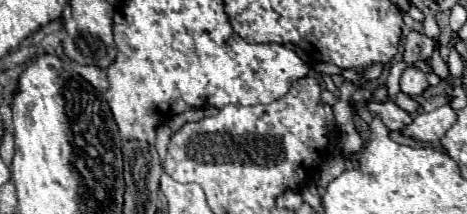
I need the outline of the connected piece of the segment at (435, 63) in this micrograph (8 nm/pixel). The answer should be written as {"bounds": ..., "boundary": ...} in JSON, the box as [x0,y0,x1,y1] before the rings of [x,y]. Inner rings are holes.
{"bounds":[431,41,450,80],"boundary":[[[437,41],[436,48],[432,54],[431,58],[431,67],[433,69],[434,74],[440,78],[440,80],[446,80],[450,74],[448,74],[448,66],[446,66],[446,62],[441,58],[439,48],[440,45]]]}

